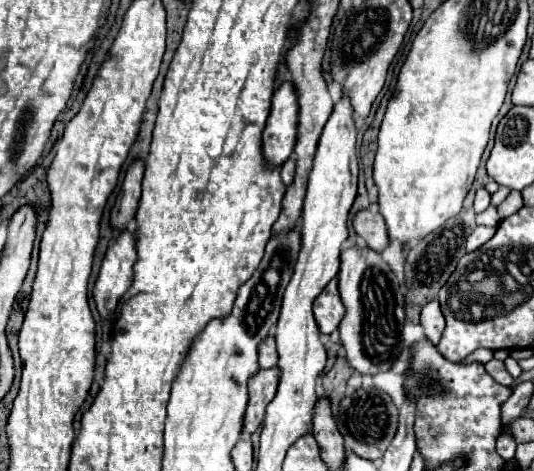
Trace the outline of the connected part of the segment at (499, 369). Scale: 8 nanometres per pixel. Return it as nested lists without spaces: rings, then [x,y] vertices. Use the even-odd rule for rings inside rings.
[[[491,360],[491,362],[487,362],[487,364],[485,364],[485,370],[487,370],[489,376],[491,376],[495,382],[499,382],[499,384],[503,384],[503,386],[511,386],[511,384],[513,384],[511,374],[505,370],[505,364],[503,364],[501,360]]]

